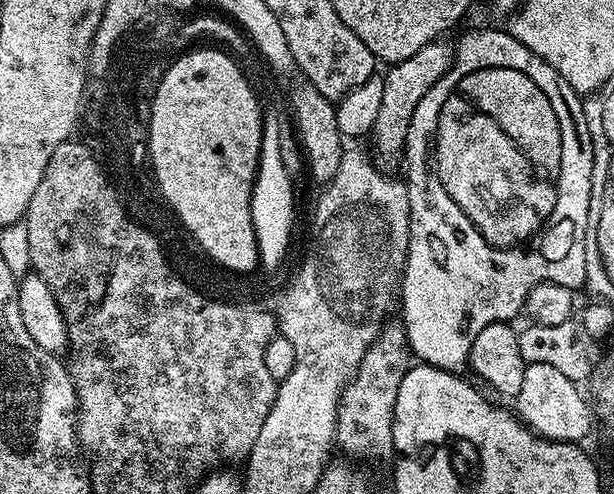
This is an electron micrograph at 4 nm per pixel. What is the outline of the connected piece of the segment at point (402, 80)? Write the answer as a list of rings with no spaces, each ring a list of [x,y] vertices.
[[[440,38],[421,46],[417,54],[405,58],[405,62],[397,62],[386,69],[381,90],[381,110],[377,110],[377,122],[373,122],[369,133],[369,141],[375,147],[373,159],[380,169],[391,170],[395,163],[400,163],[405,152],[409,122],[413,122],[413,110],[425,94],[429,94],[432,86],[451,68],[455,60],[455,44]]]

